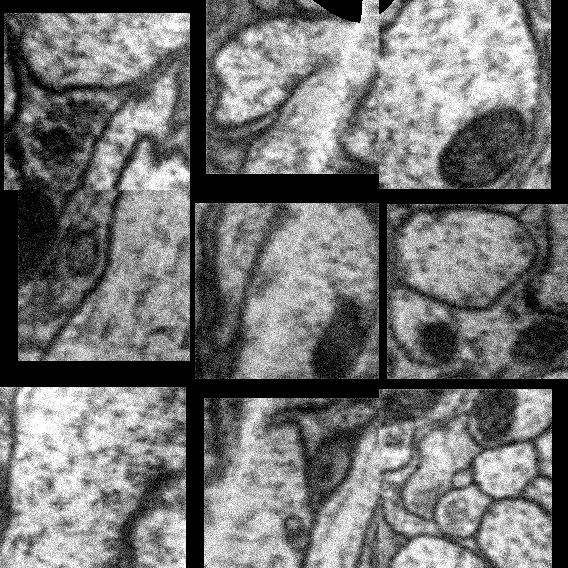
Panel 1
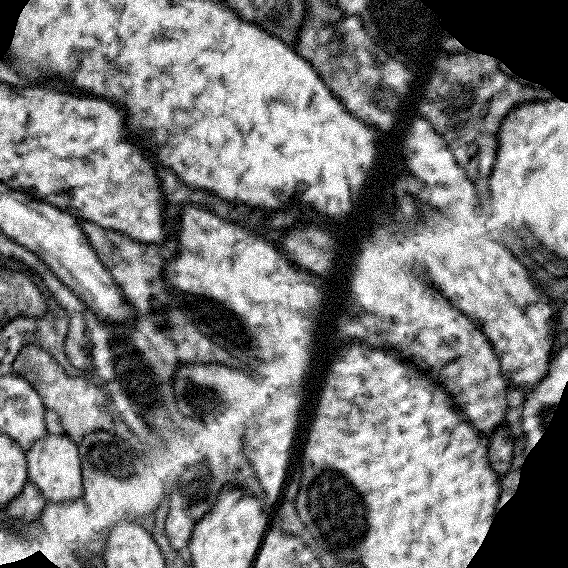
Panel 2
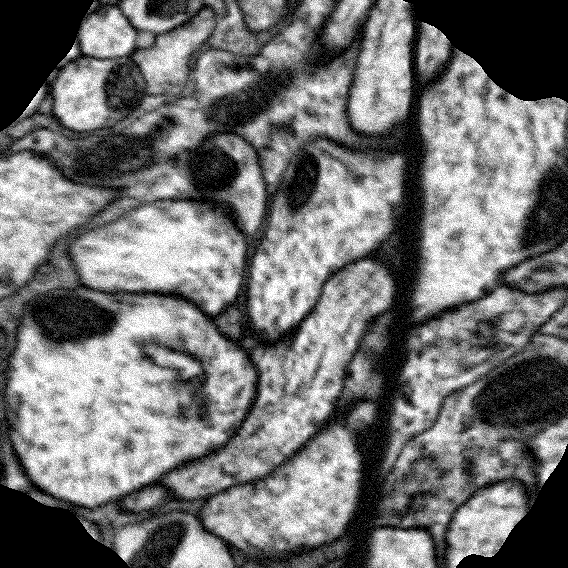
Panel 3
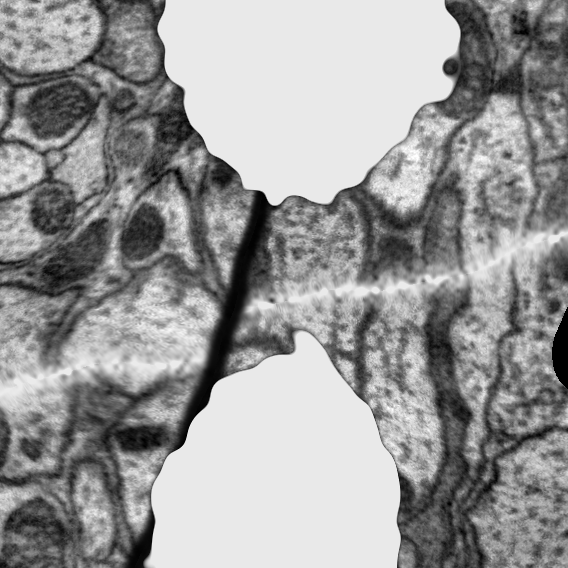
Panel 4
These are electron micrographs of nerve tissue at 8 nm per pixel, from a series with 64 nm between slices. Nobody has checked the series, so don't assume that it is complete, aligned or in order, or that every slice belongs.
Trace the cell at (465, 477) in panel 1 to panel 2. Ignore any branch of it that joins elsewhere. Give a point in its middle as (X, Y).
(54, 424)

